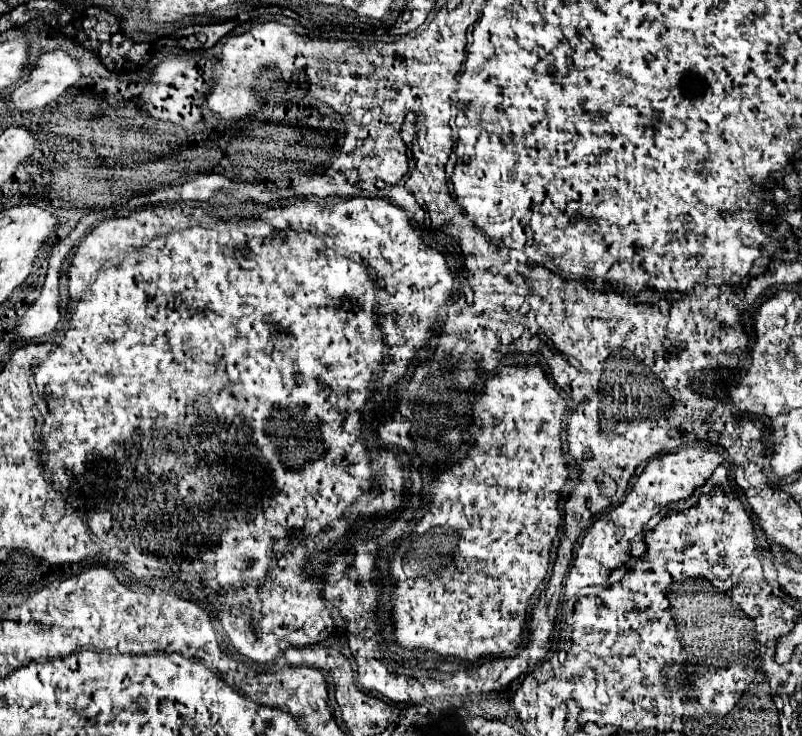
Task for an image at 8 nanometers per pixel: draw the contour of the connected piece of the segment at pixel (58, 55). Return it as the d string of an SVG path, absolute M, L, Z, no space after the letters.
M63 51L43 53L37 61L33 61L29 77L11 91L11 95L9 95L9 109L13 109L13 111L33 111L33 109L45 107L53 99L57 99L61 93L65 93L79 79L81 79L81 65L79 65L79 61L71 59Z

